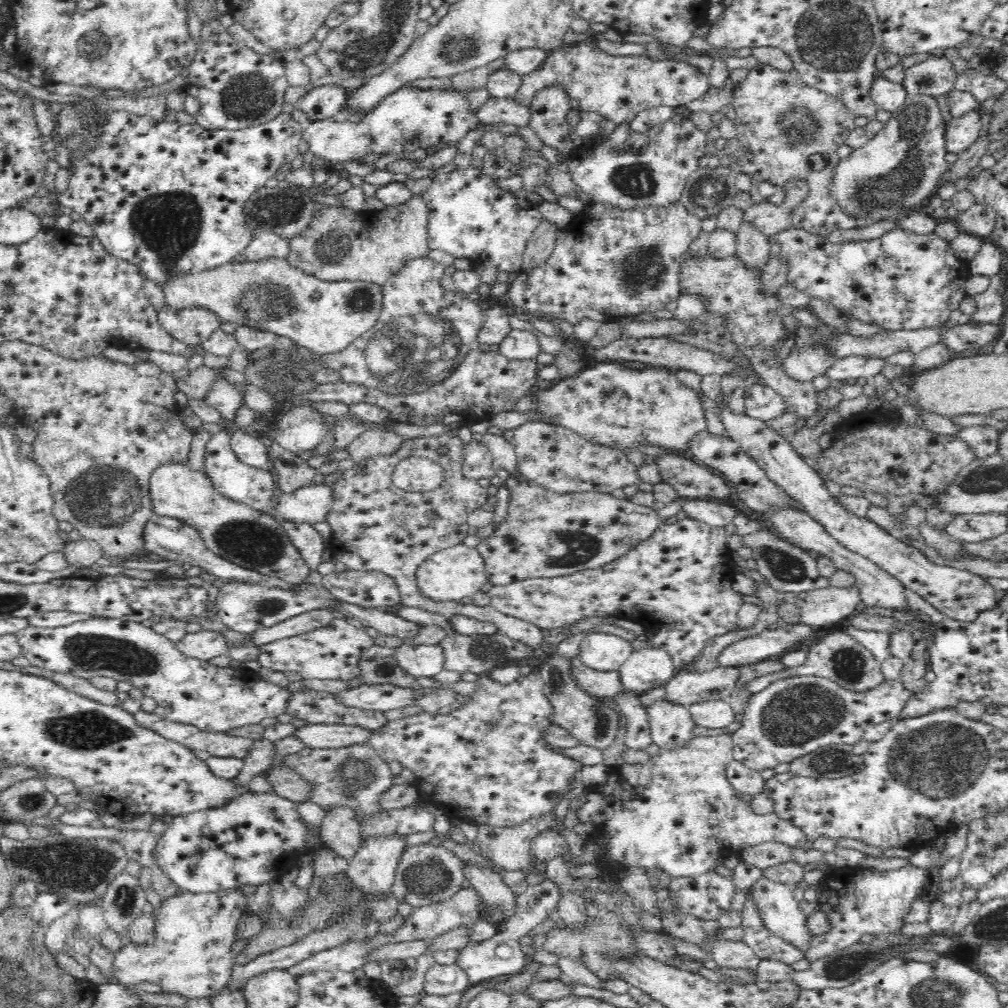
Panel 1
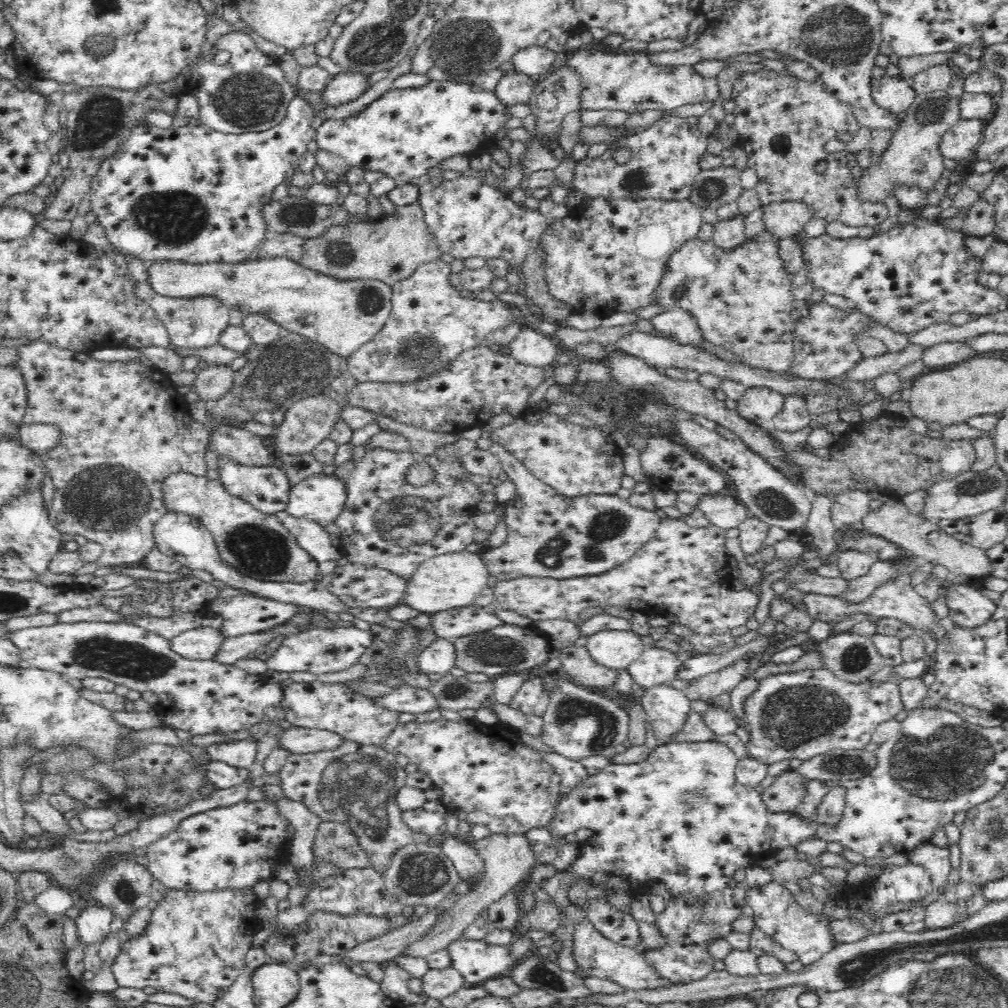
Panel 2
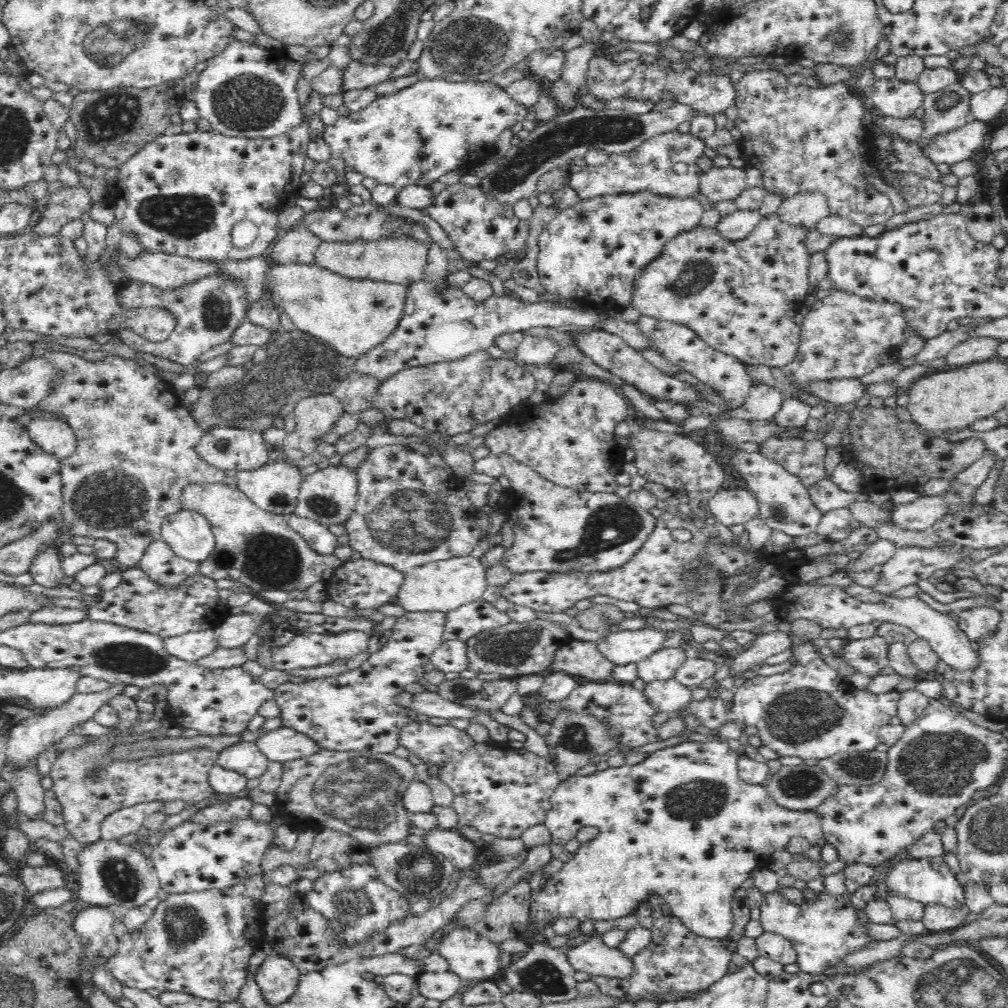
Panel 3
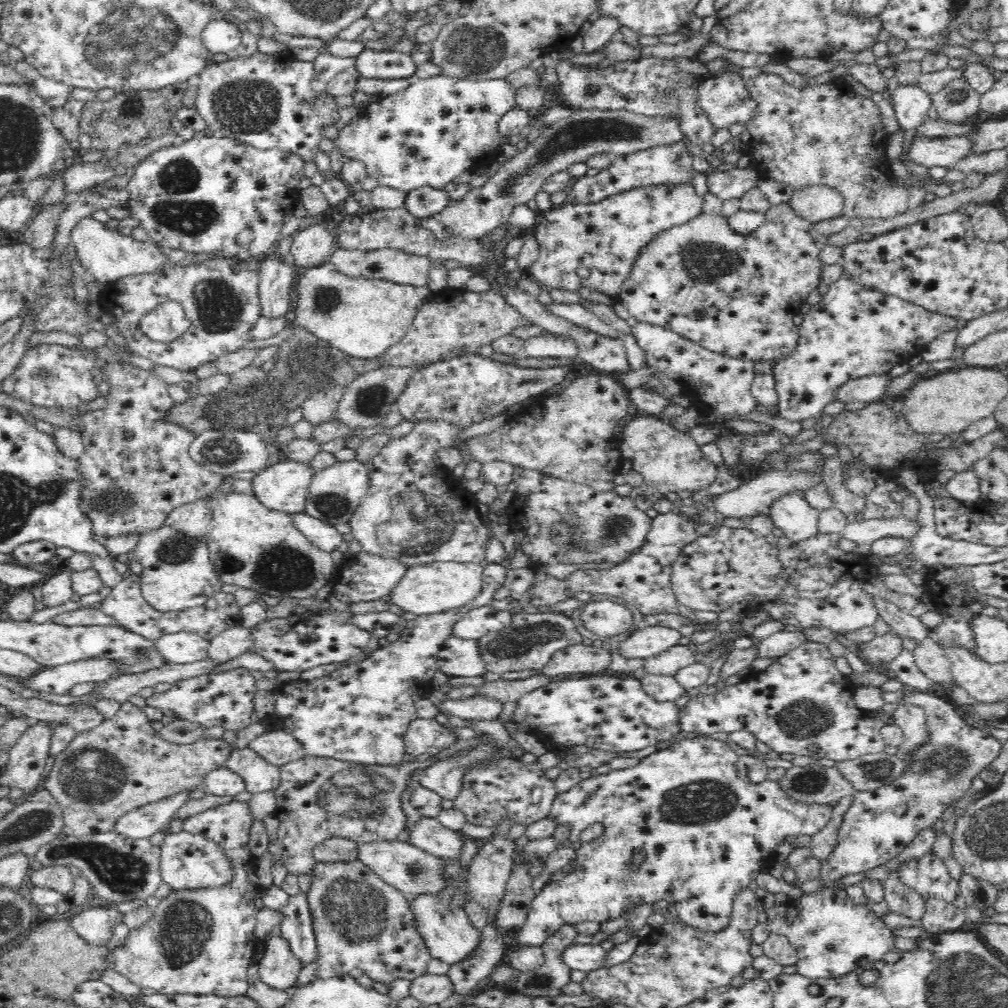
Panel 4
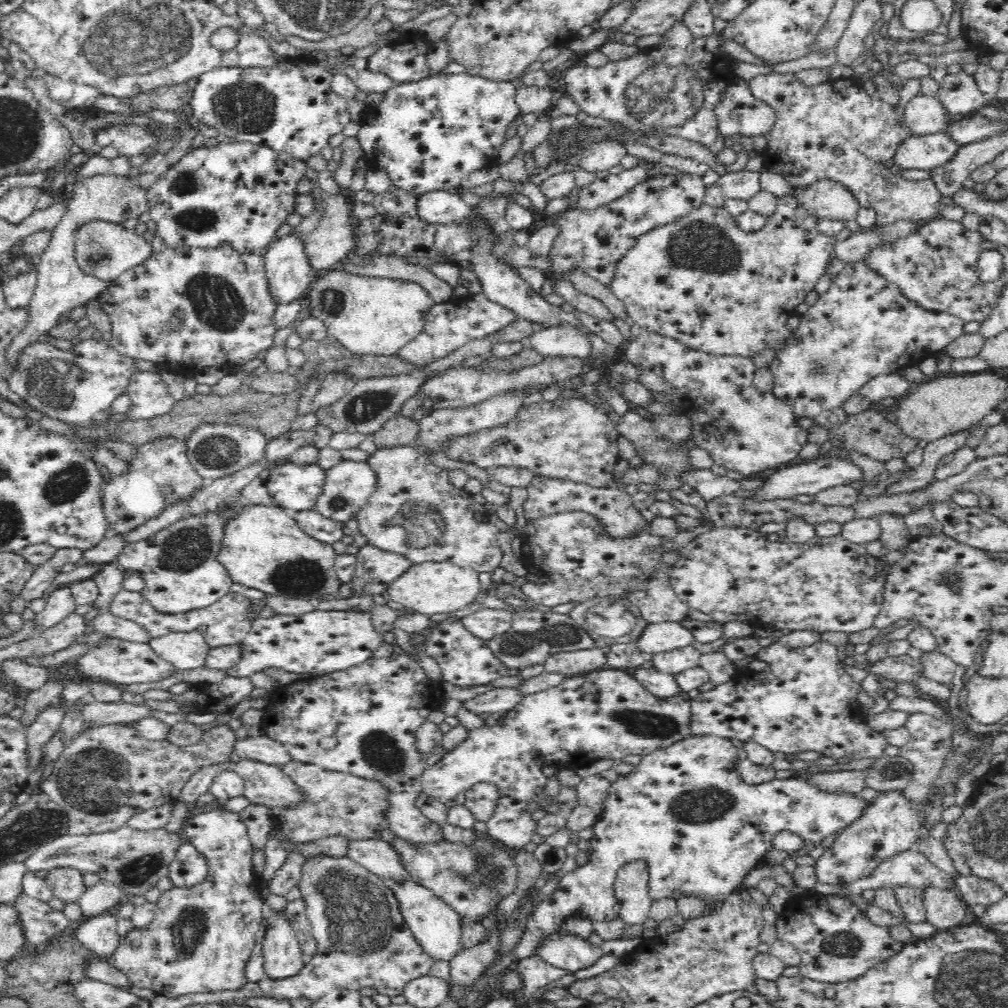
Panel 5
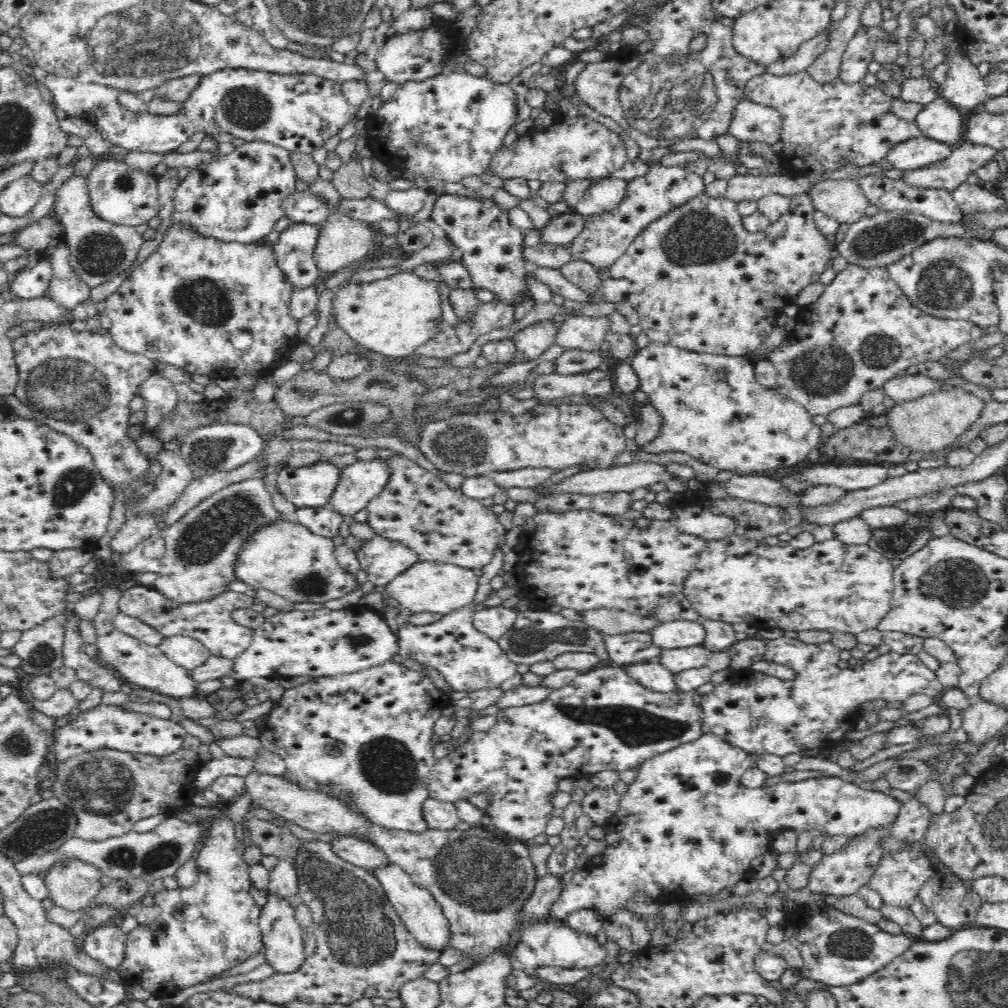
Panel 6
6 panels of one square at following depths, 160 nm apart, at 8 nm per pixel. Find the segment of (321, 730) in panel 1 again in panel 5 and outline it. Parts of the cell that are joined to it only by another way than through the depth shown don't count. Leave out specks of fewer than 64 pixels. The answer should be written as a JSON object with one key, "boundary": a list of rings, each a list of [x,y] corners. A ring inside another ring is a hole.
{"boundary":[[[266,734],[237,740],[234,752],[240,758],[253,758],[279,767],[292,760],[292,753],[284,747],[282,741],[274,740]]]}

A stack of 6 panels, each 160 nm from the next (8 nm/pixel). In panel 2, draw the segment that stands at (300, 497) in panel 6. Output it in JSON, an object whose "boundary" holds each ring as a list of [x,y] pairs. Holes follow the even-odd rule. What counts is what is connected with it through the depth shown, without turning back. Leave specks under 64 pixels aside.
{"boundary":[[[218,454],[218,472],[223,488],[230,496],[242,498],[244,502],[249,502],[256,510],[264,514],[276,514],[284,511],[288,502],[289,482],[282,472],[275,465],[268,466],[248,466],[238,463],[226,454]]]}

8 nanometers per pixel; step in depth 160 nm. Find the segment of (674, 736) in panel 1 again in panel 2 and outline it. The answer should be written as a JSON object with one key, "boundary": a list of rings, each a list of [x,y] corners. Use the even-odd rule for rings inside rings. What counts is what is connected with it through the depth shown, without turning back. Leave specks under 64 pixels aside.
{"boundary":[[[670,683],[645,689],[640,704],[647,720],[650,720],[654,736],[661,744],[669,743],[674,734],[682,732],[691,712],[691,700]]]}

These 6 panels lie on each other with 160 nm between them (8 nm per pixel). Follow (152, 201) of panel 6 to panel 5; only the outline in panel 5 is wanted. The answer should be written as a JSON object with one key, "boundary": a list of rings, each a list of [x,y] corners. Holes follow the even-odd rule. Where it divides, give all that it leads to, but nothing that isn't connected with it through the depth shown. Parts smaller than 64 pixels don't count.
{"boundary":[[[96,175],[80,184],[76,184],[74,194],[67,206],[66,214],[54,226],[49,245],[36,259],[37,281],[34,294],[28,304],[28,322],[24,330],[10,342],[6,348],[6,363],[15,369],[22,354],[31,345],[39,342],[45,334],[58,325],[59,318],[74,310],[77,306],[86,305],[89,300],[95,300],[106,290],[109,281],[98,280],[95,276],[86,274],[75,257],[77,232],[91,220],[119,223],[128,218],[145,218],[147,200],[145,189],[138,181],[126,176]]]}

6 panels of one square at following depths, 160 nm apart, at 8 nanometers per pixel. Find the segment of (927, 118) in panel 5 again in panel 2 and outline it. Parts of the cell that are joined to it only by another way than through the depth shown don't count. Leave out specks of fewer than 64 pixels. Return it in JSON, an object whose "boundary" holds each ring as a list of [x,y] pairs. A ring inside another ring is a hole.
{"boundary":[[[885,74],[873,78],[871,95],[878,106],[897,116],[907,110],[917,93],[909,80]]]}

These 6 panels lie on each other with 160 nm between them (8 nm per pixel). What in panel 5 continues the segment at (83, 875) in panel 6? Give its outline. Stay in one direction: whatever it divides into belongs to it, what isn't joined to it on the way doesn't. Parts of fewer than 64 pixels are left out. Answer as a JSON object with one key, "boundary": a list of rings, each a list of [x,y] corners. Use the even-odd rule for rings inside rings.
{"boundary":[[[54,868],[48,871],[44,880],[52,889],[54,896],[65,903],[78,901],[87,889],[83,881],[83,873],[75,868]]]}

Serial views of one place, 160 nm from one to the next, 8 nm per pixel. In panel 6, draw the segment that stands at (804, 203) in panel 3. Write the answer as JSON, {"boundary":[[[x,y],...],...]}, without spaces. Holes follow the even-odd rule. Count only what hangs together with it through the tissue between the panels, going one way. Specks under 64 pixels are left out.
{"boundary":[[[822,180],[806,193],[818,212],[823,212],[840,224],[858,222],[866,217],[865,210],[870,205],[857,180]]]}

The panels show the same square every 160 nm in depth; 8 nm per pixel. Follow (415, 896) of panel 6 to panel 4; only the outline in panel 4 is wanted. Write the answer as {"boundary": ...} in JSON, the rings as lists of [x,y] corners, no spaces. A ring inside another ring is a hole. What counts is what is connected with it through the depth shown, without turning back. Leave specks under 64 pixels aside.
{"boundary":[[[418,894],[410,898],[410,908],[414,911],[416,928],[424,939],[433,958],[446,964],[461,964],[468,960],[480,947],[482,940],[481,928],[473,926],[467,913],[462,908],[452,908],[450,898],[442,898],[438,894]]]}

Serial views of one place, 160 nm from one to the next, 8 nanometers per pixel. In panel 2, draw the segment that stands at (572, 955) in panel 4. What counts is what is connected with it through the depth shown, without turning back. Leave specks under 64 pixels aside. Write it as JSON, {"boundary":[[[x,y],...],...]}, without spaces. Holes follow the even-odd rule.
{"boundary":[[[583,918],[574,923],[573,956],[578,965],[582,966],[585,974],[608,979],[618,983],[625,989],[632,990],[654,990],[654,988],[664,988],[664,986],[674,986],[674,981],[662,977],[642,952],[636,952],[633,948],[622,946],[610,938],[602,935],[589,919]]]}

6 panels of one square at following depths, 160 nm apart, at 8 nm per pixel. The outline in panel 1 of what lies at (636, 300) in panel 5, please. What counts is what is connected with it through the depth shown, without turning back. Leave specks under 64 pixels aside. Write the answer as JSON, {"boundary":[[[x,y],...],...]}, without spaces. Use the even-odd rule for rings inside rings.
{"boundary":[[[735,254],[724,260],[706,256],[702,262],[694,264],[689,263],[688,259],[682,274],[682,292],[706,296],[708,312],[729,314],[729,319],[723,326],[728,326],[733,335],[732,342],[751,362],[762,384],[770,386],[780,394],[785,402],[785,412],[797,416],[798,419],[812,418],[818,408],[821,408],[817,390],[812,381],[792,381],[782,371],[783,362],[778,362],[779,350],[775,346],[781,341],[787,341],[790,335],[783,324],[782,316],[778,314],[780,303],[776,295],[764,295],[759,290],[760,273],[746,270]]]}

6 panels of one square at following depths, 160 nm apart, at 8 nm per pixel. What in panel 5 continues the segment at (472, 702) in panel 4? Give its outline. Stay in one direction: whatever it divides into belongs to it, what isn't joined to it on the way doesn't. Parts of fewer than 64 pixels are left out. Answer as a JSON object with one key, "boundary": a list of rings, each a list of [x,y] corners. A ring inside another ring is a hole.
{"boundary":[[[494,687],[484,694],[464,700],[463,707],[474,714],[491,714],[493,719],[512,710],[523,696],[511,687]]]}

